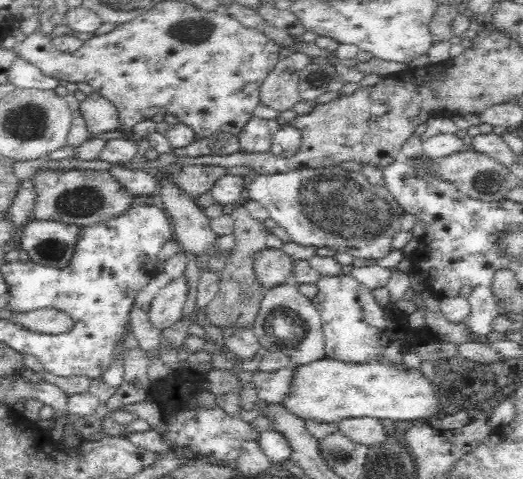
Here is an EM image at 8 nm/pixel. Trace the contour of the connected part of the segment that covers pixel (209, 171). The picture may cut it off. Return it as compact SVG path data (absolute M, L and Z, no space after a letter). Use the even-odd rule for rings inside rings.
M184 165L182 168L178 169L176 172L172 172L168 176L170 181L175 184L180 190L187 192L193 199L196 196L208 192L214 183L222 178L226 174L226 168L223 166L214 165Z

